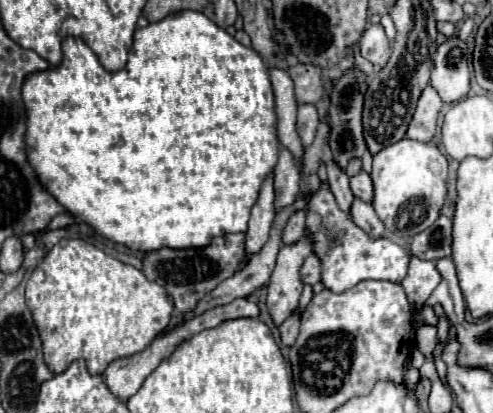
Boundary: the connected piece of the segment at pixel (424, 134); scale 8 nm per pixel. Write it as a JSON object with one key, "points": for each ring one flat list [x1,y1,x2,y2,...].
{"points":[[427,87,419,97,417,111,407,127,405,137,421,141,421,143,429,143,435,135,435,129,437,129,441,105,443,105,443,101,437,97,437,93,433,93,433,89]]}

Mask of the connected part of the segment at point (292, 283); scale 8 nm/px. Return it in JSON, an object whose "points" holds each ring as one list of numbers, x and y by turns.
{"points":[[301,237,297,245,289,245,289,249,281,249,277,255,277,267,267,285,267,309,273,319,273,325,281,325,299,305,299,297,303,291,299,267,305,257,309,257,309,241]]}

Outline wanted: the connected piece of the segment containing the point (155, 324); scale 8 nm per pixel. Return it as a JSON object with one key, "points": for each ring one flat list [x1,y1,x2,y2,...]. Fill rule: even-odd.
{"points":[[61,239,45,255,27,281,25,299,43,341,45,365,53,373,63,373,73,361,83,359,91,375,101,375,111,361,135,355,149,347,157,333,165,329,173,313,173,301,161,285,149,281,139,269,105,255,83,239]]}

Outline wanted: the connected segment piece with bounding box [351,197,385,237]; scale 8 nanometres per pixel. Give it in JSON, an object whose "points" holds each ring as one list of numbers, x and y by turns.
{"points":[[353,199,351,203,351,217,357,225,361,225,361,229,365,229,371,237,381,237,385,231,385,225,381,223,381,219,377,217,375,209,371,207,371,203,365,203,361,199]]}

